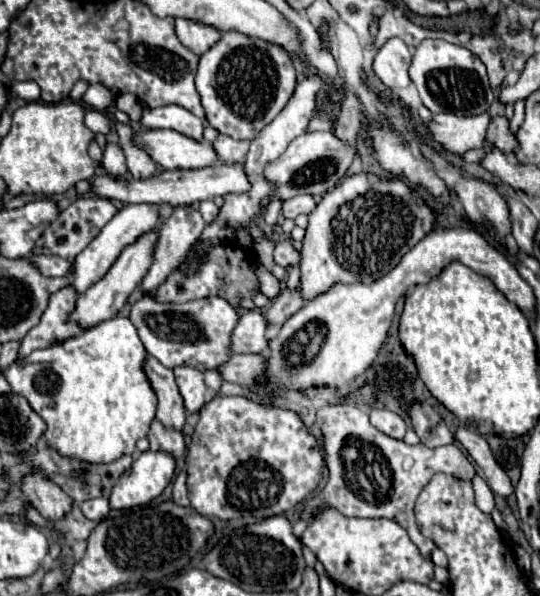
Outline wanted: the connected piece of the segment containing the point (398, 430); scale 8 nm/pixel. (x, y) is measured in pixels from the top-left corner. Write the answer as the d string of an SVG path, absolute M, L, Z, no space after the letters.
M373 408L371 410L371 424L381 430L383 434L391 436L391 438L397 438L397 440L403 440L405 432L407 432L407 424L405 420L391 412L391 410L385 410L385 408Z

